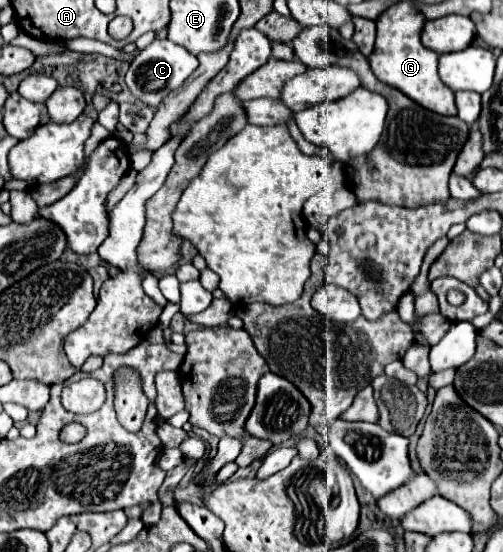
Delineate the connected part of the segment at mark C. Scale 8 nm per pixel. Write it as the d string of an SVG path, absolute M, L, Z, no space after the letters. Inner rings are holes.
M156 38L150 46L146 46L144 50L140 50L138 56L130 62L130 68L128 68L128 72L126 72L126 84L128 84L130 92L132 92L138 100L142 100L144 104L148 104L150 108L156 110L156 108L164 102L164 98L166 98L170 92L178 90L178 88L184 84L184 80L186 80L196 68L198 68L198 58L196 58L194 54L186 52L182 46L170 42L168 38L164 38L164 40Z

